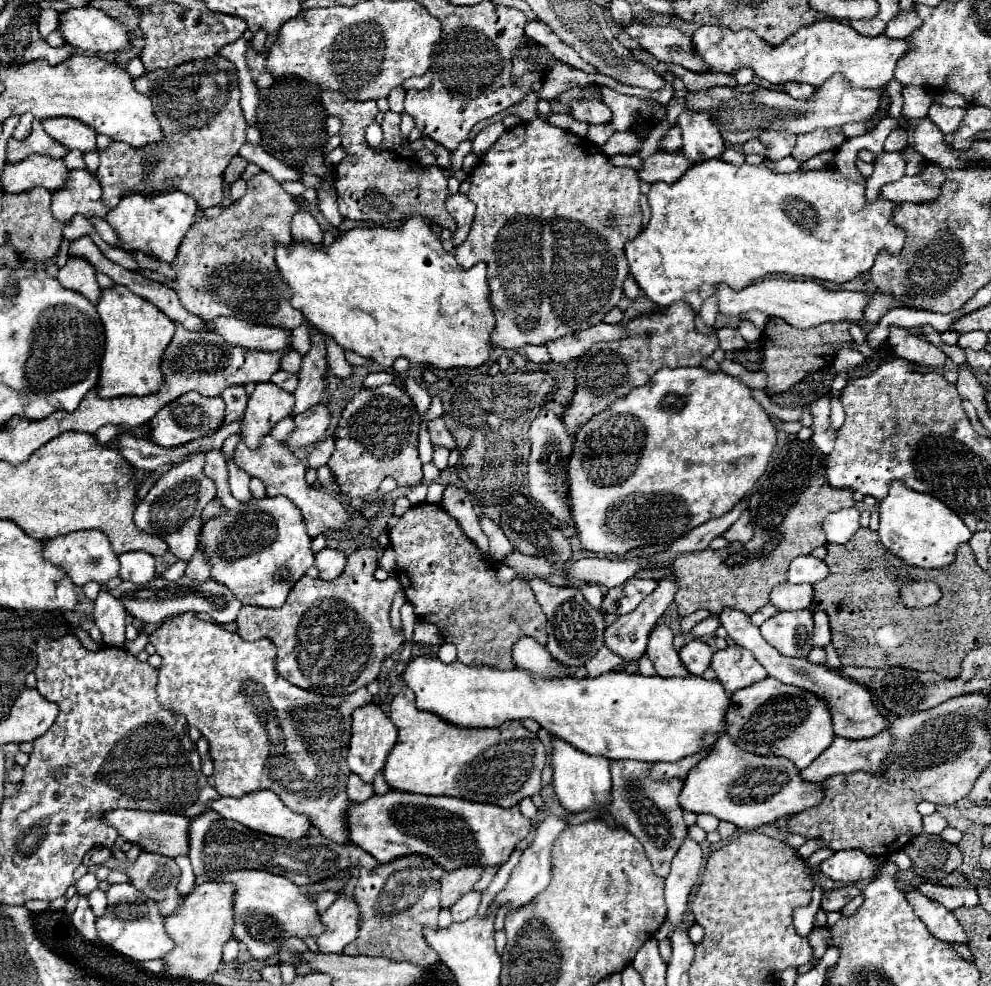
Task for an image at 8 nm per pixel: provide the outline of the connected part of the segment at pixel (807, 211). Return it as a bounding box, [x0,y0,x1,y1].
[624,159,904,313]

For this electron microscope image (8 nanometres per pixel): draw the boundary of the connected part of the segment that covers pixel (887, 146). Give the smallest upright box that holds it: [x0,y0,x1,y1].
[884,127,906,151]

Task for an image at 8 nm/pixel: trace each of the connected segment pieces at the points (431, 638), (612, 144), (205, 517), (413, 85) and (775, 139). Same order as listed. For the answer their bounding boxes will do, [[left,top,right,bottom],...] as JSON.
[[414,621,444,645],[602,131,642,157],[200,497,224,525],[404,73,432,89],[758,131,796,161]]

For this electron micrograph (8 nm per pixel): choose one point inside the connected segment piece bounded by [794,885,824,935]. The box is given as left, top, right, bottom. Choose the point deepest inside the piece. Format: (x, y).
(804, 917)

